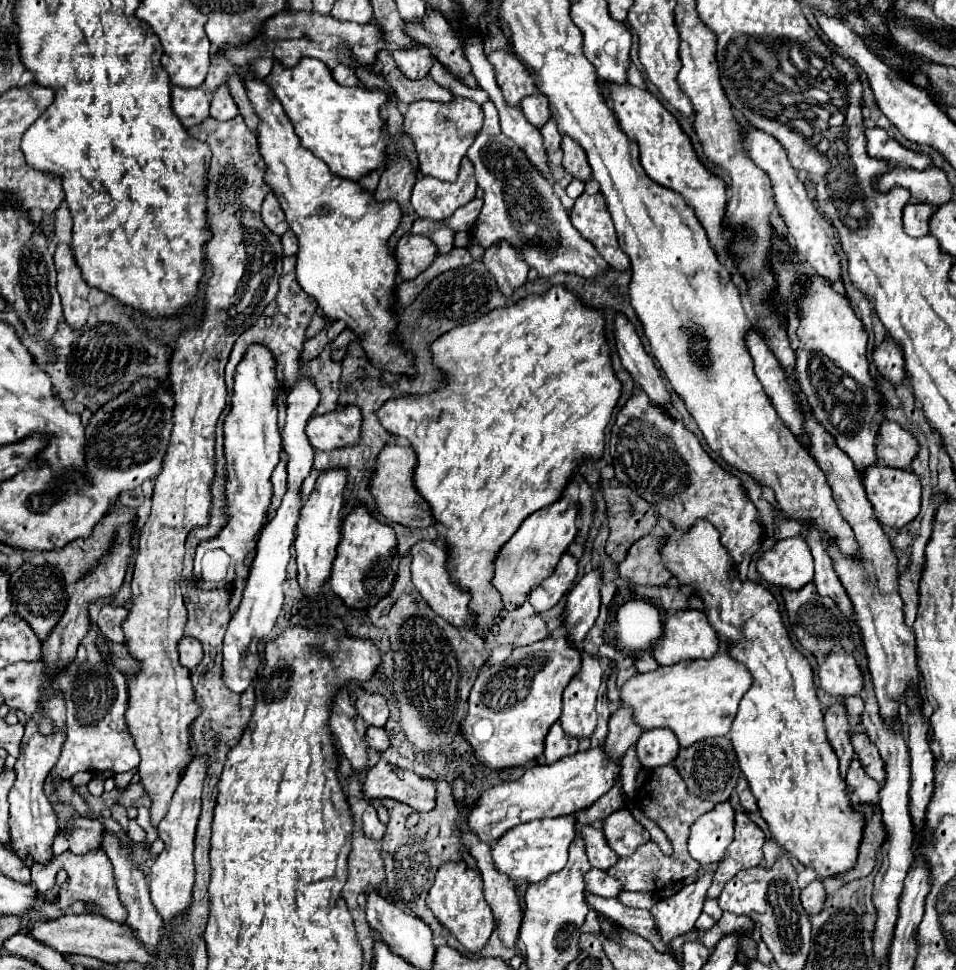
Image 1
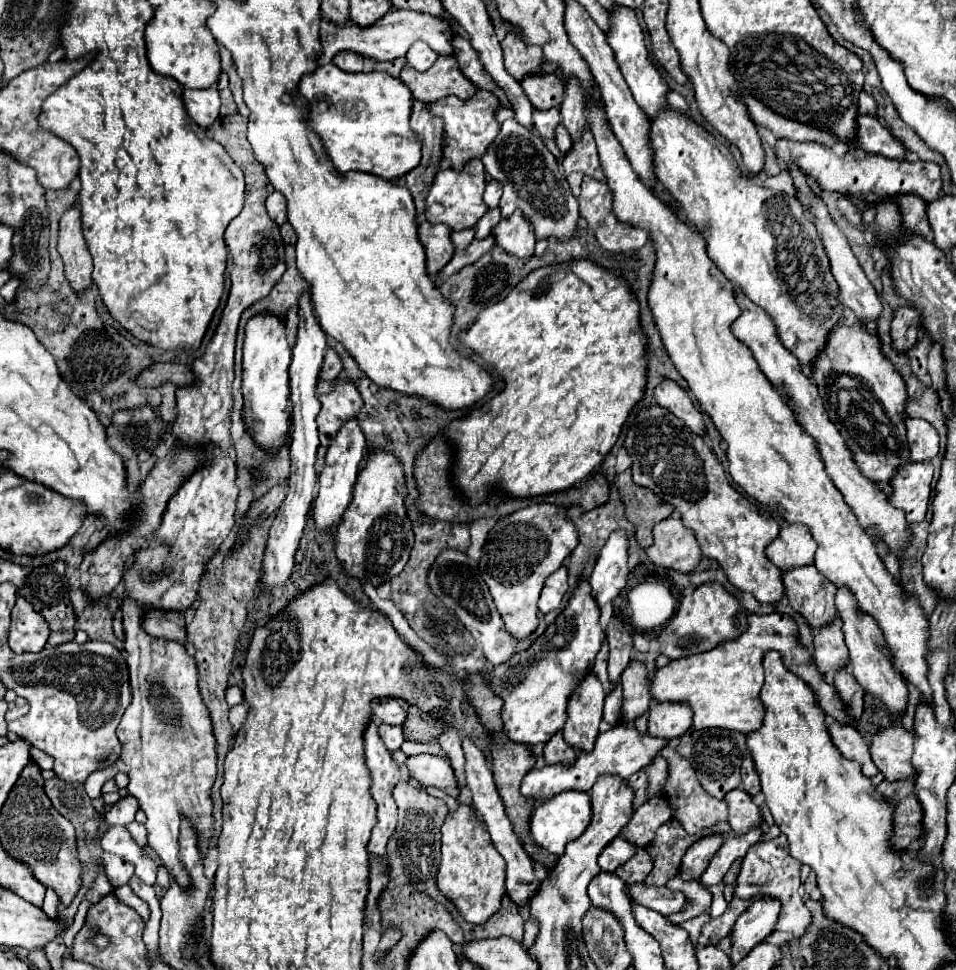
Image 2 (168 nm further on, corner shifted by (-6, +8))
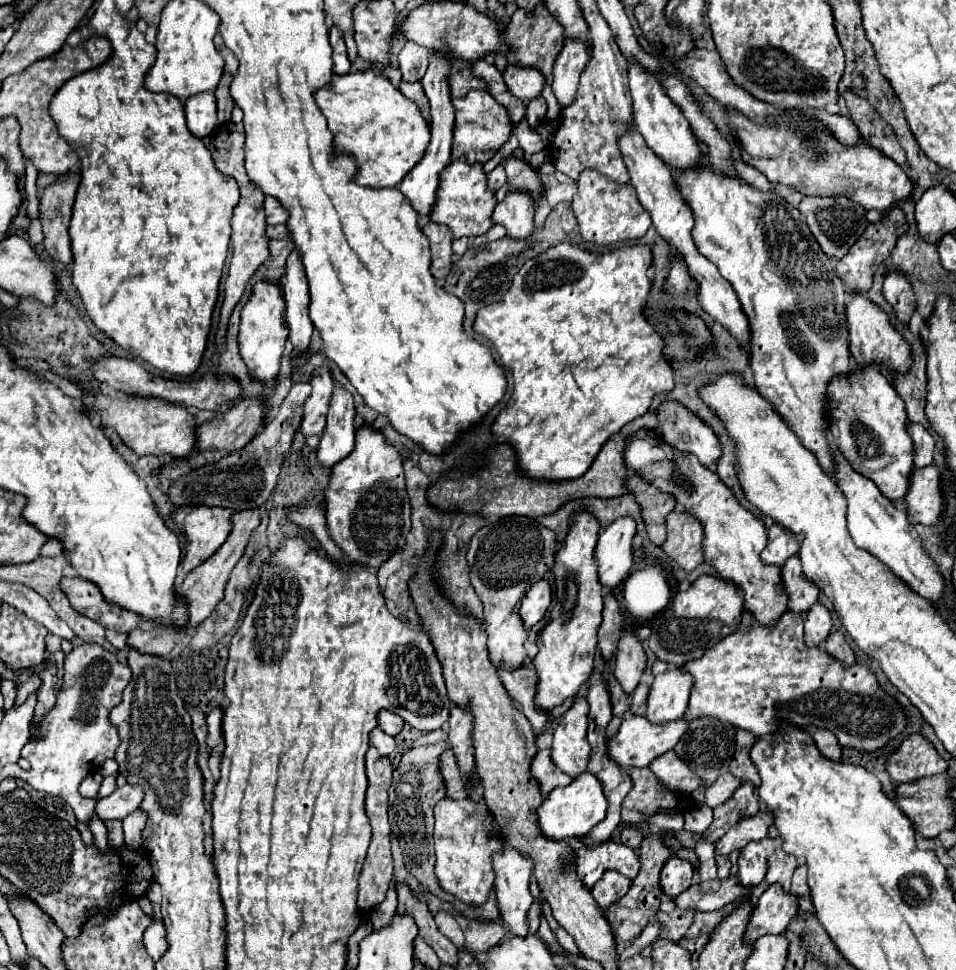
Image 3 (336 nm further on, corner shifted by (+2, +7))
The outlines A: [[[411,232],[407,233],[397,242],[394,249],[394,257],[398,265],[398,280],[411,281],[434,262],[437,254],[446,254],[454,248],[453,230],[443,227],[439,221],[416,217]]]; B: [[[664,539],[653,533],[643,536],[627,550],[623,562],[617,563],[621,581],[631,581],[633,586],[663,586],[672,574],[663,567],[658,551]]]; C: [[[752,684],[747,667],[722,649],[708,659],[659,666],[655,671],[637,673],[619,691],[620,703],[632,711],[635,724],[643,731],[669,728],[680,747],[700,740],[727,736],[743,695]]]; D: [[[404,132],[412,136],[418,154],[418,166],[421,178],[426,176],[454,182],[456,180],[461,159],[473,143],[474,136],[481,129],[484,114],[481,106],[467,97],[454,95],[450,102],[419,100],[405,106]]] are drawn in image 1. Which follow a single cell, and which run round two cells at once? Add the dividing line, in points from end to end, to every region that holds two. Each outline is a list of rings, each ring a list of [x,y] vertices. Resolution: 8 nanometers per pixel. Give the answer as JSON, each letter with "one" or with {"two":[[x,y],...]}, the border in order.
{"A":{"two":[[410,233],[426,235],[433,242],[437,253]]},"B":"one","C":"one","D":"one"}

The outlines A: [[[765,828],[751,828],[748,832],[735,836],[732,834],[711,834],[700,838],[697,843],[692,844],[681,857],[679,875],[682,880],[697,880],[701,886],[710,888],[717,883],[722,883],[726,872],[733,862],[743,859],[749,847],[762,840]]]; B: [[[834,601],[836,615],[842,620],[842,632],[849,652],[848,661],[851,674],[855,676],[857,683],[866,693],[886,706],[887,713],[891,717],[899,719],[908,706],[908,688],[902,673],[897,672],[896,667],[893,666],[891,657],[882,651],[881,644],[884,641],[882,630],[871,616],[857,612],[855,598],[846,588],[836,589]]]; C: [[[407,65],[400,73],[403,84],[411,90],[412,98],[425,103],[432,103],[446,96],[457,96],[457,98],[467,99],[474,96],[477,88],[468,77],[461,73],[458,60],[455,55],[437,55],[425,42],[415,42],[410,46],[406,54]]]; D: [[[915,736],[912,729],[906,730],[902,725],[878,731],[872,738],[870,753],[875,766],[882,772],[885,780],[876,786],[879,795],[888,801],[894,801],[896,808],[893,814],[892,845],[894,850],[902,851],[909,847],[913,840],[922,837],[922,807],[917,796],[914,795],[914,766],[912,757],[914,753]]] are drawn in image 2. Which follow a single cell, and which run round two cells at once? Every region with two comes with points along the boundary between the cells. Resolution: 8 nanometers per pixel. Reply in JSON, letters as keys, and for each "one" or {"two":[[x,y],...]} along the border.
{"A":{"two":[[726,835],[709,861],[708,866],[701,873],[699,880]]},"B":"one","C":{"two":[[438,55],[432,64],[423,71],[418,71],[407,65]]},"D":{"two":[[912,778],[893,781],[885,779]]}}

